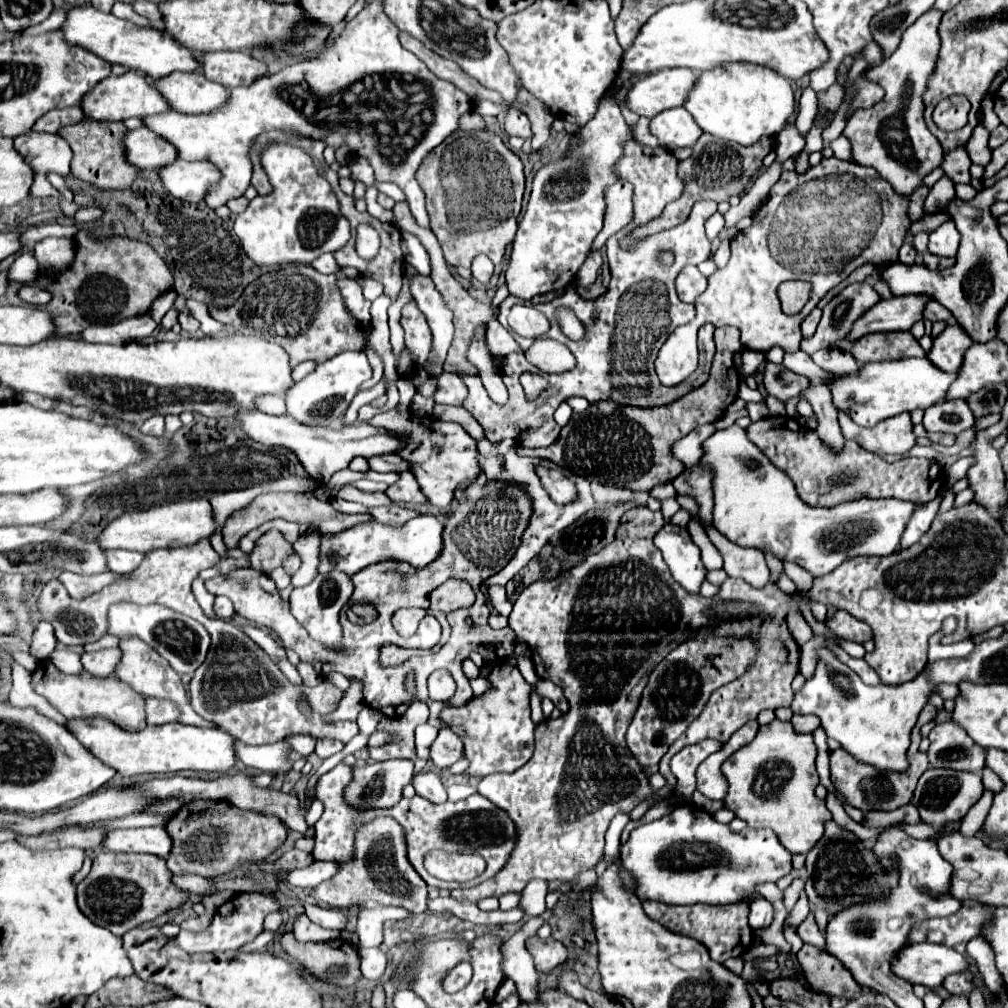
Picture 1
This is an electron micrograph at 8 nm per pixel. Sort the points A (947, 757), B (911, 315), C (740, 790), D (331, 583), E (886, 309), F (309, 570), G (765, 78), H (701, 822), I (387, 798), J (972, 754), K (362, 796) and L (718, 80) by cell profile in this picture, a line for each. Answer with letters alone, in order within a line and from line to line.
A J
B E
C
D
F
G L
H
I K

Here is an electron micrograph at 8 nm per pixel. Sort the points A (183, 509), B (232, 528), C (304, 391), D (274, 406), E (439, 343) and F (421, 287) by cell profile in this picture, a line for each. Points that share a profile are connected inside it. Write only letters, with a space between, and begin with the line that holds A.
A
B
C
D
E F

